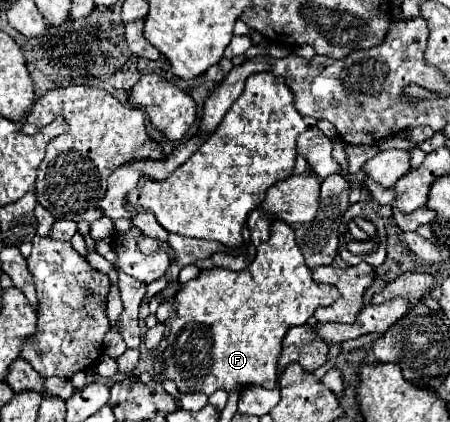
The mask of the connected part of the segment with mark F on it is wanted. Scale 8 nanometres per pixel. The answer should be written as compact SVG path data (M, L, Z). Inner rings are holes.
M274 221L272 227L270 227L270 239L266 243L262 243L258 247L258 253L256 253L256 259L242 271L230 271L230 269L220 269L220 267L212 267L212 269L202 269L200 275L192 281L188 281L186 285L182 285L178 289L178 295L176 295L176 311L178 315L174 319L170 319L170 345L166 347L164 351L164 361L166 361L166 367L164 367L164 375L166 379L174 379L176 385L178 385L178 391L202 391L206 395L214 393L216 389L244 389L246 385L254 383L254 385L262 385L262 387L274 387L276 381L278 381L278 355L280 355L280 349L282 349L282 337L286 335L286 331L290 327L296 327L296 325L306 325L308 319L314 315L314 311L322 305L332 305L336 299L340 299L340 291L334 287L334 285L320 285L316 281L312 281L312 273L308 269L308 265L304 265L304 255L300 253L300 247L296 245L296 233L290 225L286 225L284 221Z

